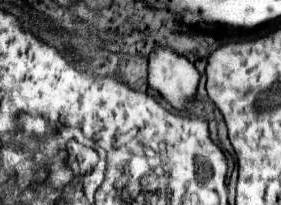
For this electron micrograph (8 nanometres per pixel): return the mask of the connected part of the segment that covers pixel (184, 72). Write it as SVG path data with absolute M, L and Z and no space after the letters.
M156 48L148 64L148 84L172 108L186 110L196 100L200 74L182 56L168 48Z

